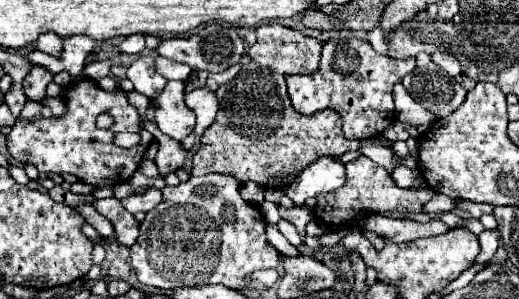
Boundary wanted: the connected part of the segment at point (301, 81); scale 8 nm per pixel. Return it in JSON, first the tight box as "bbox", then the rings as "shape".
{"bbox":[288,37,416,139],"shape":[[[332,37],[322,47],[320,67],[314,75],[290,75],[288,95],[292,105],[300,113],[314,113],[314,105],[332,109],[342,117],[346,139],[368,139],[384,133],[394,123],[394,101],[392,87],[402,81],[404,75],[412,73],[416,59],[390,59],[372,49],[366,39],[356,37]]]}

